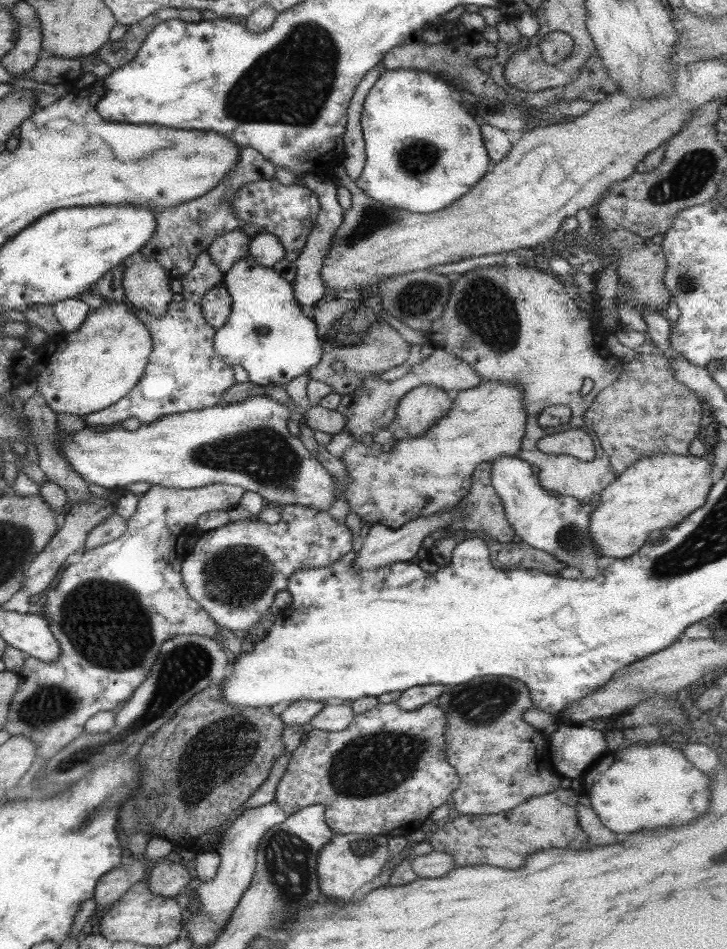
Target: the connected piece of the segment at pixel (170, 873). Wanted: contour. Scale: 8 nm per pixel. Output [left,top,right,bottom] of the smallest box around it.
[149,861,191,898]

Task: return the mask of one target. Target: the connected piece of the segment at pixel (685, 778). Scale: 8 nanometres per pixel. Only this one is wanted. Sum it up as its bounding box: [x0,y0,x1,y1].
[581,746,709,832]

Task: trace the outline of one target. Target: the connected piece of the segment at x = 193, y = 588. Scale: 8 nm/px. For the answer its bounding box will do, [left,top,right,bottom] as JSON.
[181,490,351,634]

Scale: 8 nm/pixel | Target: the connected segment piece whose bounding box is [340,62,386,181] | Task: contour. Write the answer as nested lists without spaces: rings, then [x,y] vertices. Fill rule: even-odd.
[[[379,62],[363,75],[363,78],[355,88],[355,92],[351,95],[351,100],[346,110],[346,126],[344,127],[345,133],[343,135],[344,154],[340,161],[345,168],[347,176],[352,181],[357,180],[365,162],[364,142],[360,128],[360,114],[365,95],[379,78],[379,74],[385,69]]]

